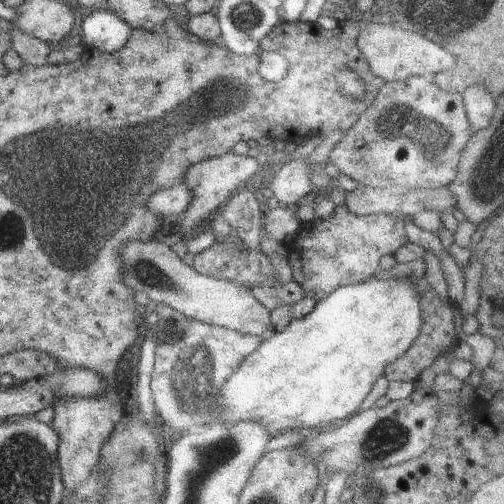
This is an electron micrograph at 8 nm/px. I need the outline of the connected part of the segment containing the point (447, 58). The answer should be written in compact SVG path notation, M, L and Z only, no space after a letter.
M374 18L367 19L359 30L355 43L367 60L374 76L383 78L385 82L398 82L408 77L435 77L442 71L449 71L456 58L444 48L432 44L420 34L404 30L398 25L382 25Z

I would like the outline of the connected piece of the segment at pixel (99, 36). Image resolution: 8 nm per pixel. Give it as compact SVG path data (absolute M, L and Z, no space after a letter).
M94 11L81 14L76 31L81 35L83 48L113 53L122 50L132 28L112 11Z

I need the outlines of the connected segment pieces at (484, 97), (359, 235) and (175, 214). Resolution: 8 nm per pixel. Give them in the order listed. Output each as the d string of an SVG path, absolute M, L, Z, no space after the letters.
M470 85L462 94L463 105L473 132L484 130L492 120L496 102L484 85Z
M342 204L337 206L337 212L330 218L308 222L286 243L293 280L303 288L305 296L318 301L338 287L374 278L380 270L380 258L402 250L408 242L404 223L399 223L399 219L384 213L357 215Z
M184 184L158 189L145 204L155 215L177 219L189 205L191 192Z

